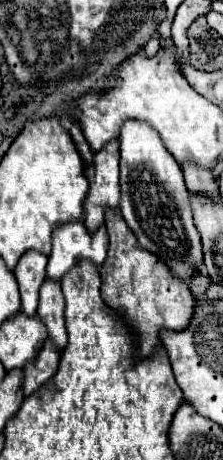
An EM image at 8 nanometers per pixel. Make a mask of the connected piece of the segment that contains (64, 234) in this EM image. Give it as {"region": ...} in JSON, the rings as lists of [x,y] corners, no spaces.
{"region":[[[83,219],[55,227],[53,249],[47,265],[49,279],[59,281],[75,265],[75,261],[81,259],[89,259],[97,267],[103,265],[103,261],[107,259],[107,231],[99,231],[99,235],[87,235]]]}

